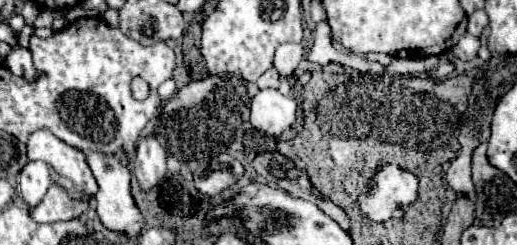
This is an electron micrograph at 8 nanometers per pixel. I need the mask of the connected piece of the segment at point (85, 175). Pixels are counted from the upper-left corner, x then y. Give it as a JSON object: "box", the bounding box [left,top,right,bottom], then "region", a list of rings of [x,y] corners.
{"box":[27,129,97,197],"region":[[[39,129],[27,139],[27,159],[45,161],[57,175],[57,185],[65,187],[71,197],[87,197],[97,191],[97,183],[91,169],[85,163],[85,155],[57,139],[51,131]]]}

